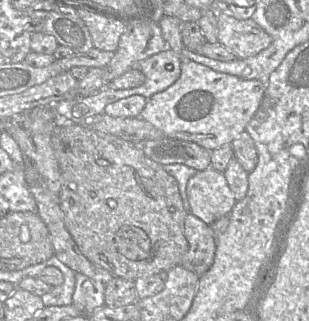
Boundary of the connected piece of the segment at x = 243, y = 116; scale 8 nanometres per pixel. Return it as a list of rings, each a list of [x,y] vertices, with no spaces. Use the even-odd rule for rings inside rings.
[[[181,55],[180,77],[164,91],[147,99],[139,117],[171,139],[190,141],[212,151],[231,143],[245,131],[266,90],[259,80],[221,73]]]

